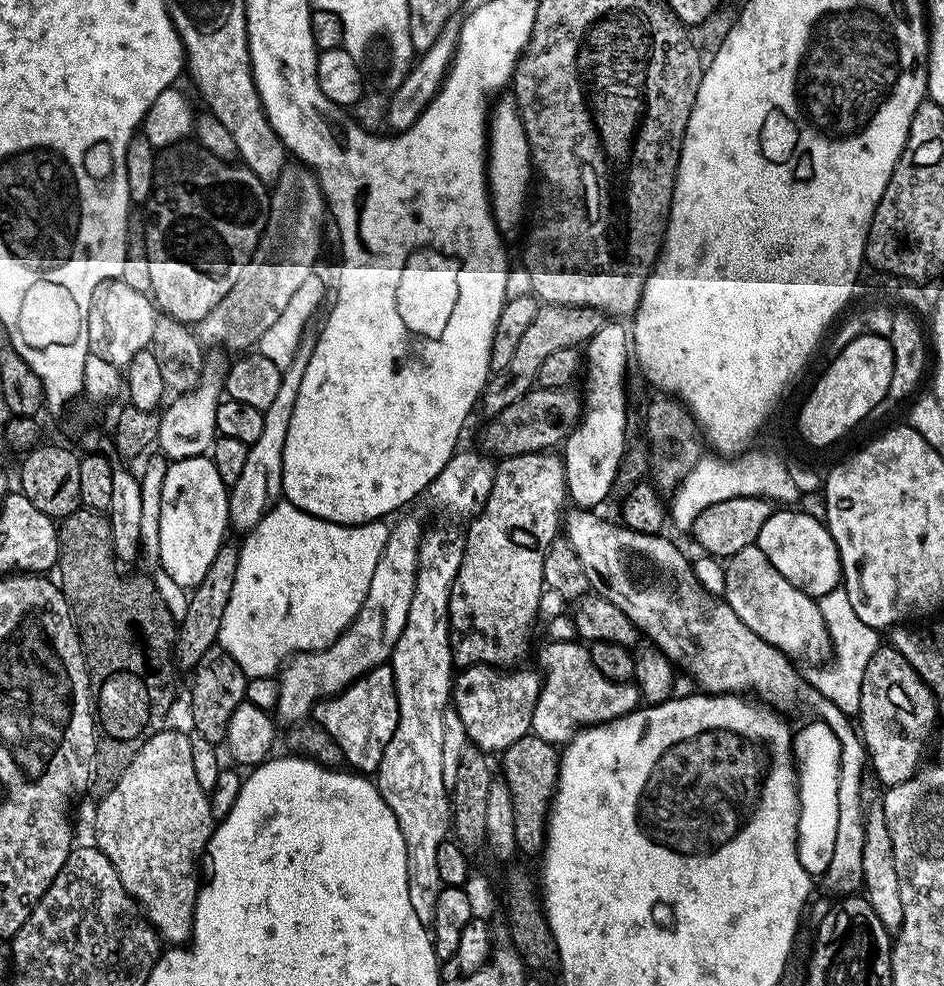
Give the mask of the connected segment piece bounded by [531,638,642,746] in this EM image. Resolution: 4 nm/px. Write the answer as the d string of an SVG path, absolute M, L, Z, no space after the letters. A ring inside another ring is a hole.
M563 638L552 640L540 652L539 671L542 673L540 697L534 706L531 735L546 742L563 746L582 728L609 724L641 707L639 688L632 684L610 682L590 662L590 654L583 643Z

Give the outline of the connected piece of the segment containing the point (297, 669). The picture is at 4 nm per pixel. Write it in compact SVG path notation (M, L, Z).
M403 516L399 517L401 520L396 525L391 525L382 558L378 558L374 578L370 578L370 590L351 626L323 652L297 652L279 673L280 689L276 692L274 712L281 721L285 720L285 725L303 721L319 700L336 696L349 688L359 676L365 676L378 665L391 661L392 648L406 626L406 614L410 614L410 602L414 599L418 550L422 539L419 518Z

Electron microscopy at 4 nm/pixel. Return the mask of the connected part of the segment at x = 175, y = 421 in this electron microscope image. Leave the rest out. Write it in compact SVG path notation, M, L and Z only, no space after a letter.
M209 359L205 363L204 372L200 376L200 381L196 383L196 387L191 388L189 392L177 395L173 399L176 401L172 405L169 403L160 412L161 425L158 428L155 443L169 461L203 456L211 449L212 442L218 435L216 408L219 406L224 392L225 371L225 361Z

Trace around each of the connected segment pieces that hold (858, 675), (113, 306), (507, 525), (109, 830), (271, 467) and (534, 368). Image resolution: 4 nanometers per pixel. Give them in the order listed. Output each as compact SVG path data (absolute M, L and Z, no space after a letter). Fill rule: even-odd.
M843 586L830 590L830 594L819 597L818 603L822 618L828 627L832 639L832 688L836 692L827 693L828 700L838 706L845 716L852 718L860 711L860 691L862 678L866 675L866 666L870 658L882 647L881 633L877 629L866 626L858 614L854 614L854 606L850 606L850 598Z
M110 280L100 284L94 301L94 319L90 325L88 346L91 355L102 358L121 370L127 368L130 358L151 345L154 338L154 322L158 309L149 293L139 292L123 280Z
M551 451L531 452L501 459L496 464L496 477L490 494L475 513L476 521L469 526L468 536L466 532L462 566L458 566L448 603L452 659L460 668L469 668L471 664L490 664L493 668L512 670L528 652L528 635L540 612L540 599L546 593L542 562L546 558L546 550L558 539L566 505L564 461L559 455L552 455L556 454Z
M172 730L151 733L147 742L137 750L134 762L127 767L118 784L95 805L95 847L104 852L106 858L110 858L120 879L121 889L140 903L144 911L143 919L160 933L161 941L172 946L183 945L191 937L198 891L196 867L199 864L201 867L214 827L209 793L198 786L198 777L194 775L191 741L189 733Z
M306 334L294 354L294 362L290 362L290 366L282 369L282 386L278 386L278 395L275 396L274 402L270 402L270 406L265 410L262 418L262 435L253 444L248 445L246 463L242 469L242 475L238 477L238 482L234 482L230 486L228 493L228 522L233 533L235 531L240 532L239 534L251 532L253 528L258 526L260 519L275 504L281 503L284 491L282 486L282 454L286 450L286 433L290 431L290 418L294 414L294 402L298 398L298 386L302 386L302 374L306 374L306 362L310 362L310 354L314 354L315 345L316 336Z
M541 303L538 314L522 334L518 341L518 347L514 349L514 355L510 358L510 366L506 366L504 372L497 372L491 377L484 387L482 397L482 409L485 417L496 416L510 402L518 402L522 394L526 394L536 384L536 375L542 367L542 358L547 358L553 350L566 350L567 348L580 348L587 345L588 341L602 330L606 322L605 313L597 312L595 308L579 308L578 306L566 306L565 304Z

